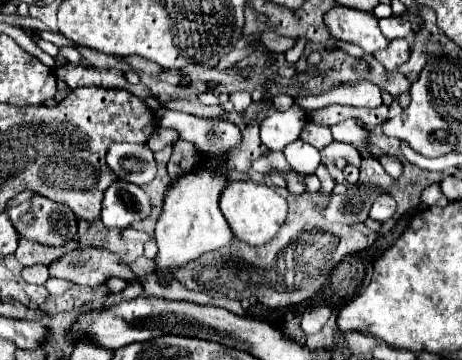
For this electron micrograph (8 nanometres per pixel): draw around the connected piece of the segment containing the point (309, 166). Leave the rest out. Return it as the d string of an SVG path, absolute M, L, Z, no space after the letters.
M301 139L289 143L283 153L285 153L289 165L295 171L299 171L299 173L313 175L315 169L317 169L317 165L321 163L321 153L313 145L309 145L309 143L301 141Z

